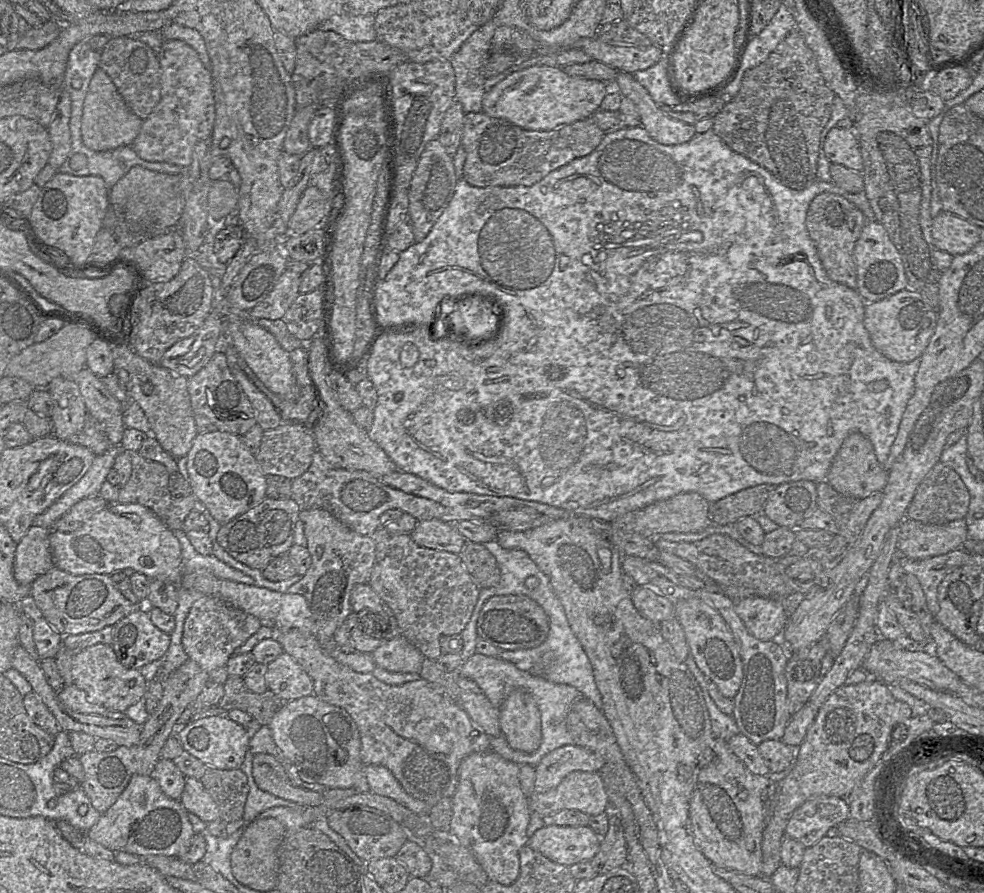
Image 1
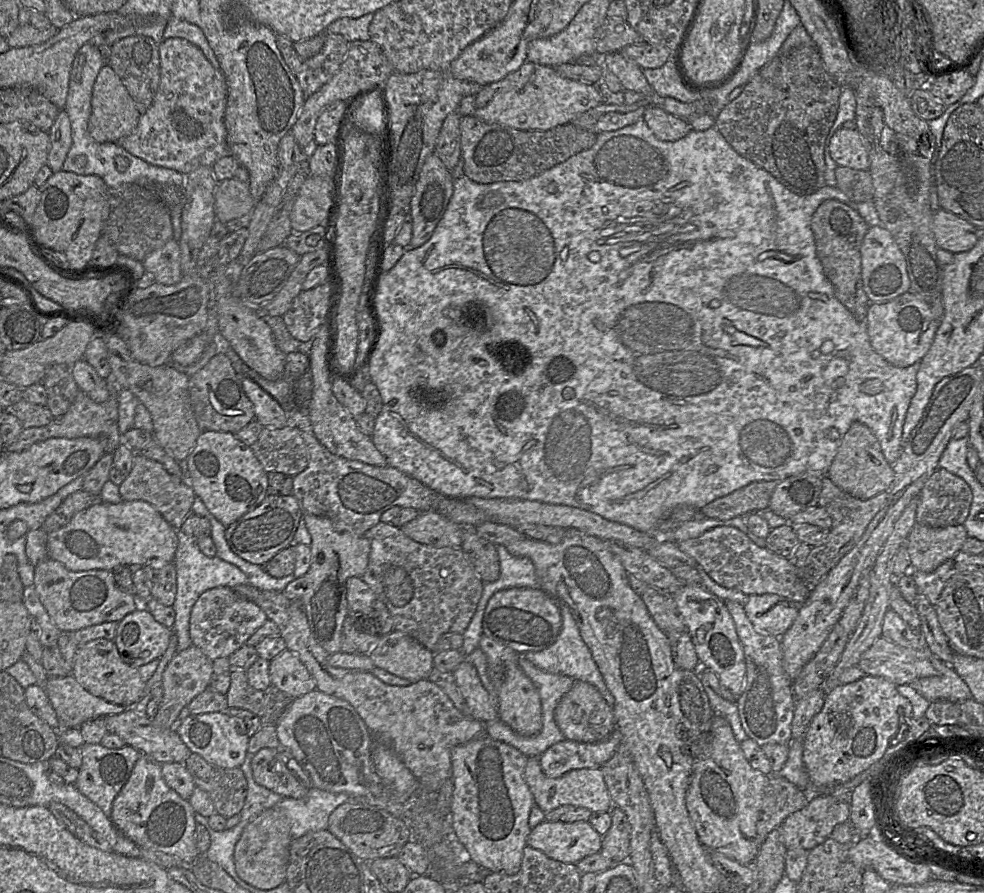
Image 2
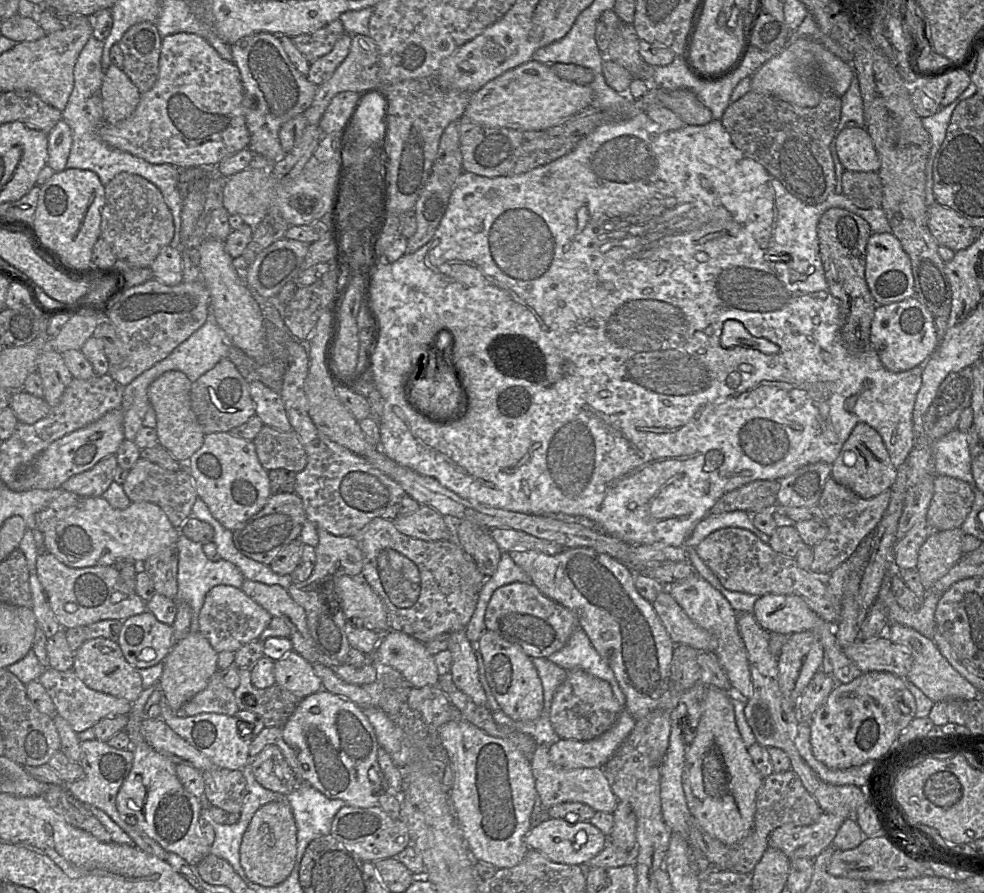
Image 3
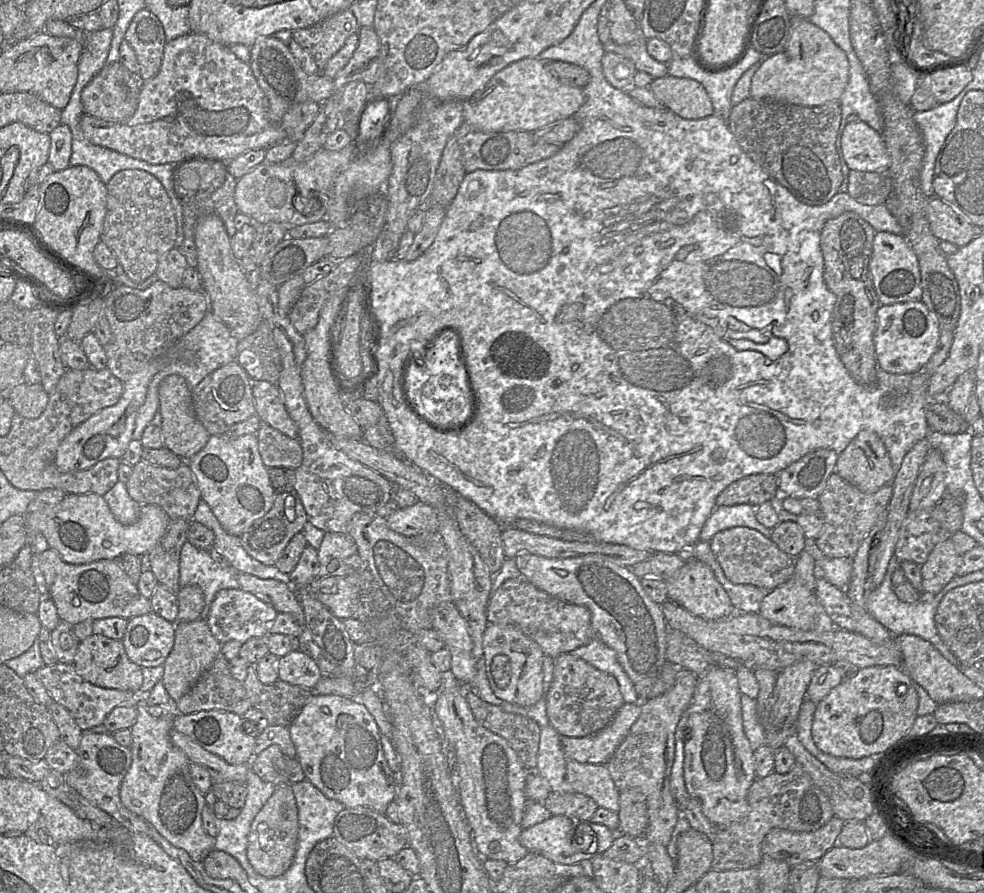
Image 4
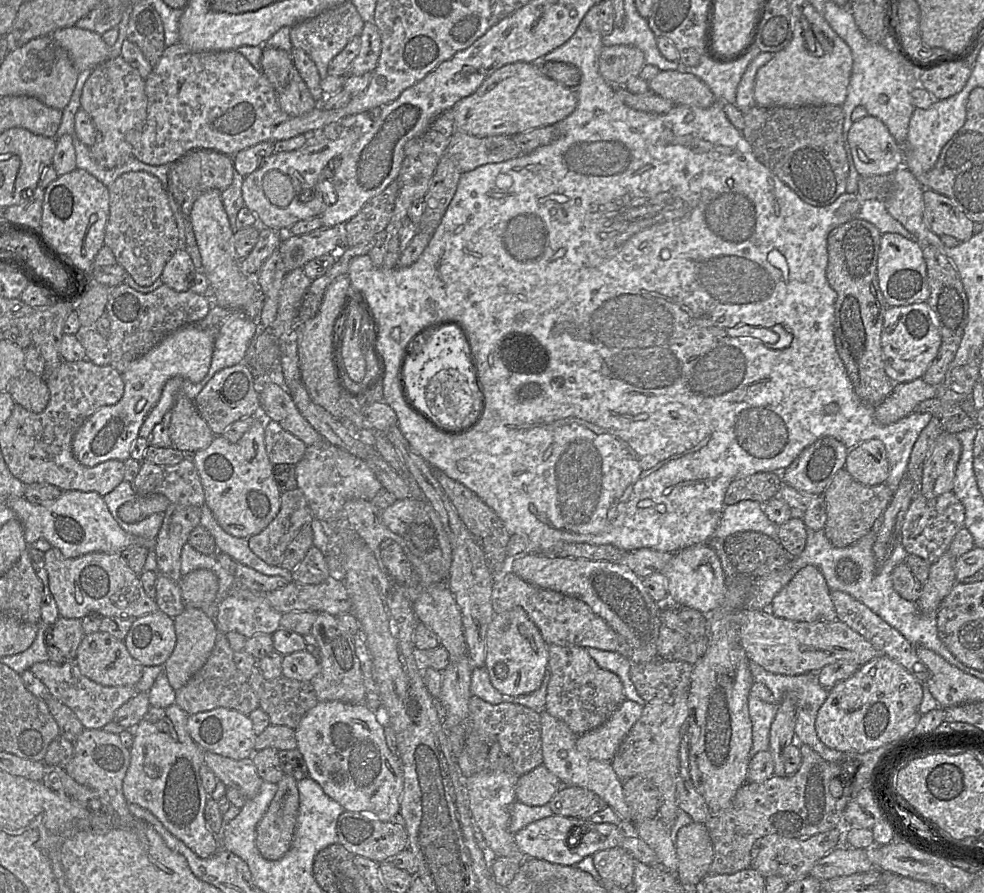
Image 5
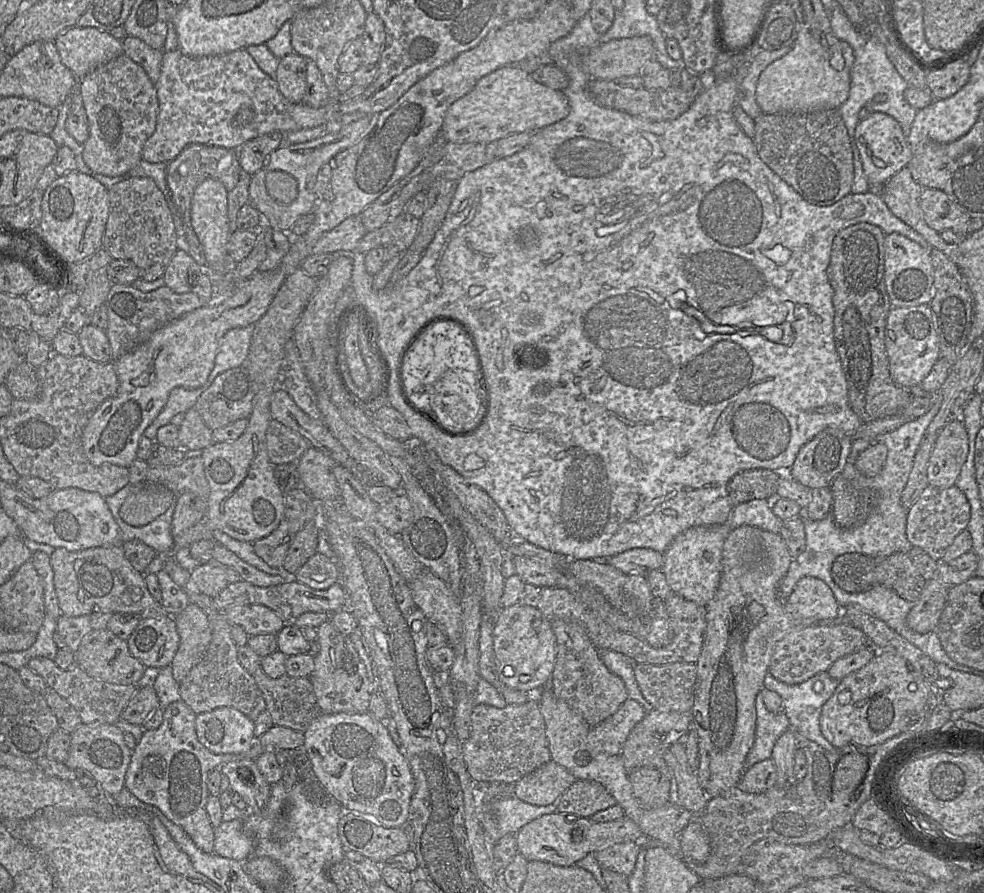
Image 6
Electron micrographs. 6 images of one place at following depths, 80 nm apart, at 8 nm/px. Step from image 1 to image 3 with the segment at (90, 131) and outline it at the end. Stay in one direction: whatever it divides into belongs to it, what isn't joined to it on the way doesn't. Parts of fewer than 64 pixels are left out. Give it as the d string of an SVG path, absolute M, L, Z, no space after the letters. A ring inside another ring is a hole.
M111 64L104 72L100 95L104 123L116 124L128 119L134 113L141 93L123 69Z

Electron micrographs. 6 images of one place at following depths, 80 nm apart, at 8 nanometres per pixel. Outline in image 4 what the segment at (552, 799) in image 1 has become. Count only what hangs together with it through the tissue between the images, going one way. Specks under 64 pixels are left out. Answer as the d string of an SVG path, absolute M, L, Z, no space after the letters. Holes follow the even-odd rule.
M551 726L541 727L535 772L545 778L551 792L580 793L592 798L600 808L619 810L620 791L615 786L606 765L579 763L569 759L561 746L561 735Z

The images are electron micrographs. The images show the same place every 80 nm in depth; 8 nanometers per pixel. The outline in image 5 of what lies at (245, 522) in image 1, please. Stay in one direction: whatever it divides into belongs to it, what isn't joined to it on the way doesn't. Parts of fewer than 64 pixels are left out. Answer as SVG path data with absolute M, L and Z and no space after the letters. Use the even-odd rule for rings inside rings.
M296 487L281 495L277 516L260 533L250 536L249 548L270 566L280 566L284 552L299 530L314 519L303 492Z

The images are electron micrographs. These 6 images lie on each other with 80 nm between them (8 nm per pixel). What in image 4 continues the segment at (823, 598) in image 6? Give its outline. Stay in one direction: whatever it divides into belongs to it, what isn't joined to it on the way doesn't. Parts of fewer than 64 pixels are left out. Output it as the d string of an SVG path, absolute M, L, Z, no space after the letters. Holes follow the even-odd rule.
M803 550L796 557L796 567L792 577L764 597L759 614L769 621L798 630L833 630L835 626L815 593L817 576L814 558L808 551Z

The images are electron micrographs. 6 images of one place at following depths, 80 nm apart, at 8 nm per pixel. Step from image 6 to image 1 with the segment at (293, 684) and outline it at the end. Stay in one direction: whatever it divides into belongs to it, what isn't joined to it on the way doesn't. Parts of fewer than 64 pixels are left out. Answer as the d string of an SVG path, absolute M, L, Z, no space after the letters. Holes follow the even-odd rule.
M229 675L224 682L224 695L218 707L224 711L242 710L252 715L261 726L268 726L285 703L271 690L253 693L246 687L243 677Z

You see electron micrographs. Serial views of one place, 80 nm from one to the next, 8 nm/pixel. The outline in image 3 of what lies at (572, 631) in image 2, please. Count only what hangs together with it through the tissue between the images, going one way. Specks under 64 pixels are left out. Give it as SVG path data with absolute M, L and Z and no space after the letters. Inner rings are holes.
M580 627L576 628L565 646L547 657L566 671L582 670L597 678L607 681L614 697L621 706L625 704L625 695L621 691L613 671L591 644L587 634Z

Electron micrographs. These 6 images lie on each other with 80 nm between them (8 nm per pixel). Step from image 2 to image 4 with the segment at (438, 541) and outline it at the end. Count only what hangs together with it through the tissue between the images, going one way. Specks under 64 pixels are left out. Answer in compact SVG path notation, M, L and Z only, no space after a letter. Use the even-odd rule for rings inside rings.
M421 501L407 508L399 508L386 520L390 529L404 536L438 533L437 510Z

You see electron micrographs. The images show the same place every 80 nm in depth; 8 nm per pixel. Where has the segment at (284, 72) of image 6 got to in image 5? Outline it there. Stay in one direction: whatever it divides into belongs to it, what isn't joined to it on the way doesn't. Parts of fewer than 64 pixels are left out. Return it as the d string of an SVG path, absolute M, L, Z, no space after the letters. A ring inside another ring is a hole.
M295 66L291 70L288 84L278 91L278 101L285 113L296 117L308 113L319 105Z

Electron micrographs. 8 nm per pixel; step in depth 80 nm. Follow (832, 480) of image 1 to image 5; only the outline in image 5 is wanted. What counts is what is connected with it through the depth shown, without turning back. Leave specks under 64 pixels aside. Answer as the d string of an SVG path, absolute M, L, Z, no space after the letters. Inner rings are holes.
M871 439L850 449L844 469L859 483L875 486L884 483L889 476L889 463L884 444Z

